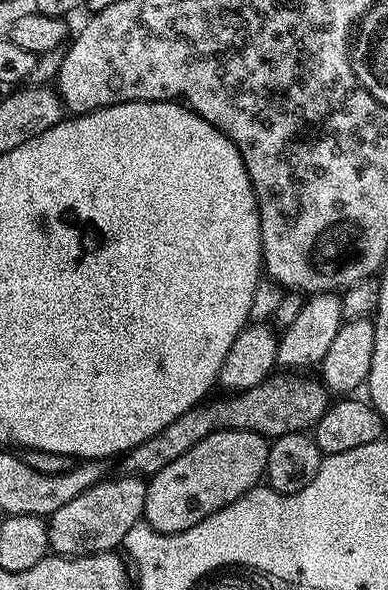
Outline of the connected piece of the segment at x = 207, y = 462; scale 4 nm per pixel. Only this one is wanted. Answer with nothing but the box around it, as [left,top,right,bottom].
[144,430,270,534]

